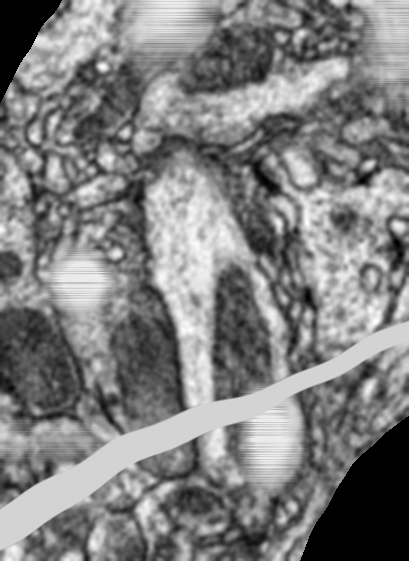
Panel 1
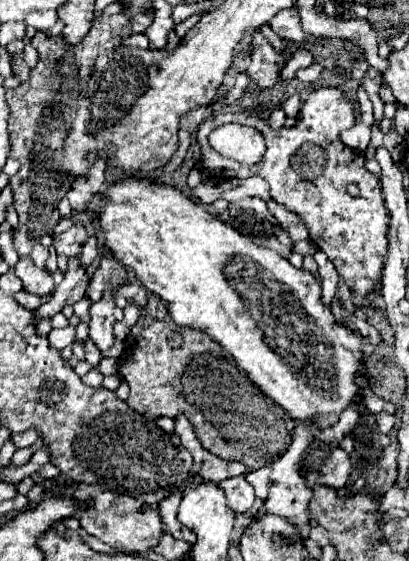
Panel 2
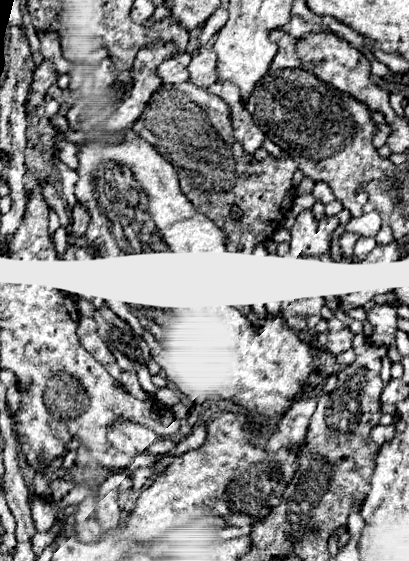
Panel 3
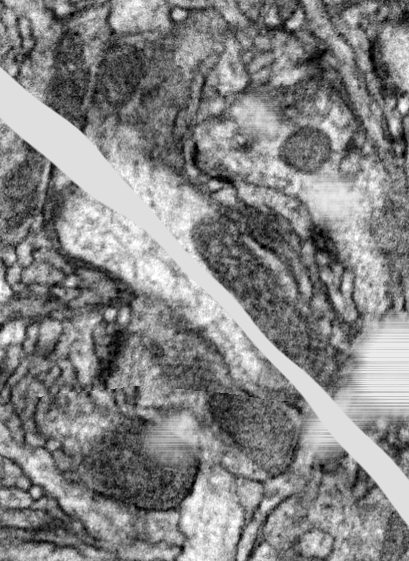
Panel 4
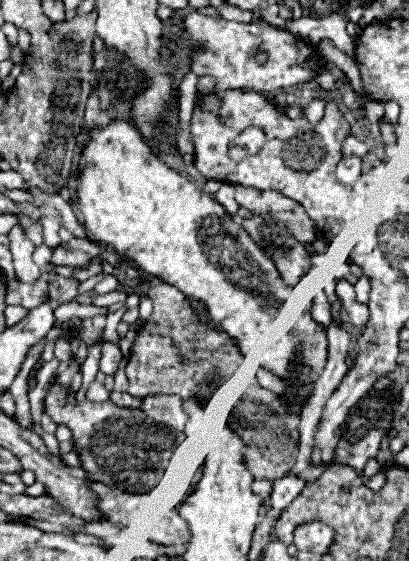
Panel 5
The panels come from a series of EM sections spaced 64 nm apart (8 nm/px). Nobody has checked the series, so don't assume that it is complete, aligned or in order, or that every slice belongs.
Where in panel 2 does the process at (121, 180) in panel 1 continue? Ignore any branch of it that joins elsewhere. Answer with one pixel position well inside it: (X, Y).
(75, 283)

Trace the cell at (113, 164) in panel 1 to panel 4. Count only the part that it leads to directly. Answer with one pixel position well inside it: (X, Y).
(38, 273)

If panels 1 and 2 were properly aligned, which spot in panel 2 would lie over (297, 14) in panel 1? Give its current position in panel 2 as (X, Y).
(142, 14)

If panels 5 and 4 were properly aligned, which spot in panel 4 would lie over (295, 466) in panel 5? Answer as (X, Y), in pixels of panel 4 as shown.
(286, 468)

